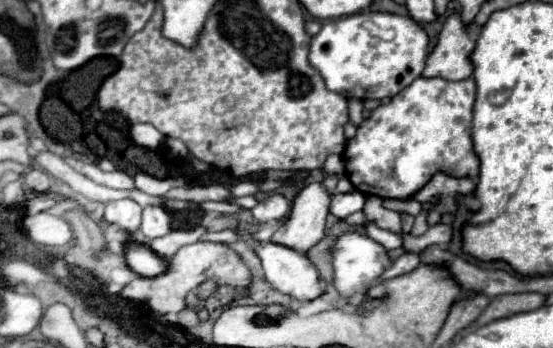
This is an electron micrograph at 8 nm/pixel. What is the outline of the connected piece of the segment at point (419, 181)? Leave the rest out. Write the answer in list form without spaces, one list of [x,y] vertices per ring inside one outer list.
[[[439,77],[415,79],[409,87],[397,93],[387,105],[379,105],[371,111],[367,119],[357,127],[353,139],[347,139],[343,161],[345,171],[353,187],[361,193],[391,197],[391,199],[411,199],[419,189],[423,189],[435,173],[455,169],[459,177],[475,179],[479,175],[479,157],[473,151],[471,139],[471,111],[475,103],[475,81],[445,81]]]

